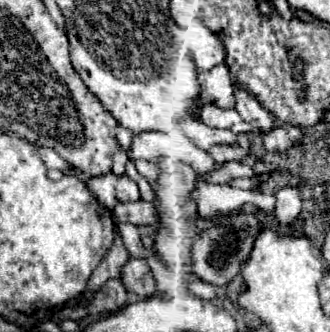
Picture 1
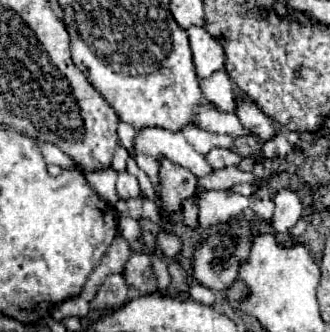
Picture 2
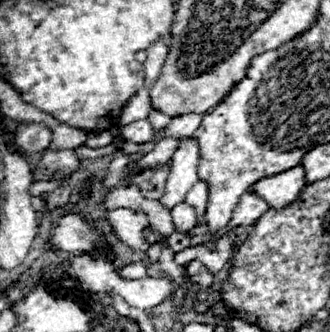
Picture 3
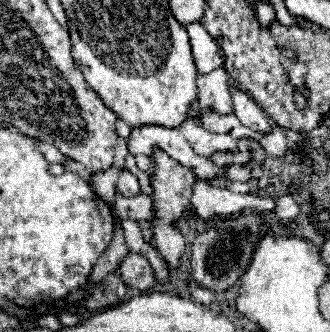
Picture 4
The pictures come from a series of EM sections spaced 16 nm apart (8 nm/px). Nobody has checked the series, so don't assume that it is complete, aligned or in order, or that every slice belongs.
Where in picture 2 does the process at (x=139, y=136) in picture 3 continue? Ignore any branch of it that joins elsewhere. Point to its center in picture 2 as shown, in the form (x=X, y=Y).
(x=128, y=188)

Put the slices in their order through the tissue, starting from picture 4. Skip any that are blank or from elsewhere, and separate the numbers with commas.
4, 1, 2, 3

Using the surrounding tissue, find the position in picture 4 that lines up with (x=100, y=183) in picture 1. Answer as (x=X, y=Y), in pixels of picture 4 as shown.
(x=101, y=178)

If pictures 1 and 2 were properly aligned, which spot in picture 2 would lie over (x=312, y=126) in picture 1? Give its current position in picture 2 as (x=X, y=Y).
(x=311, y=131)

